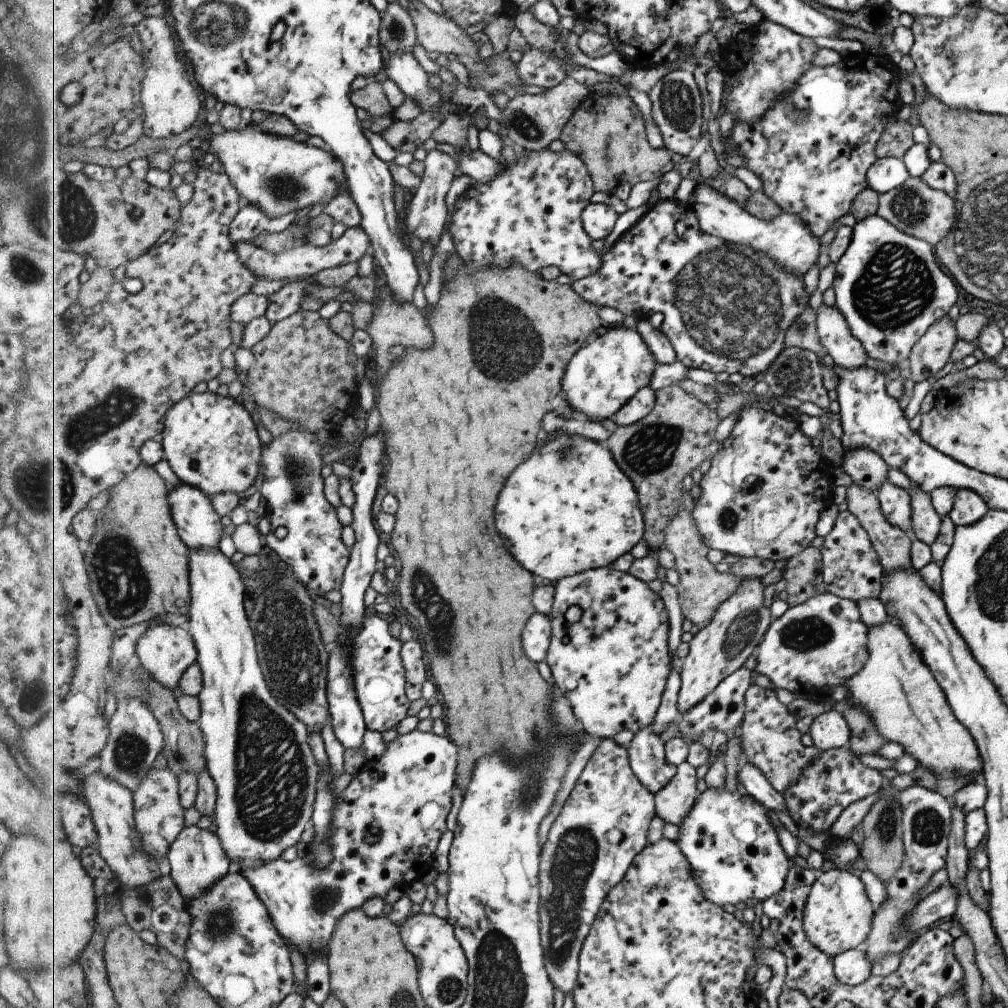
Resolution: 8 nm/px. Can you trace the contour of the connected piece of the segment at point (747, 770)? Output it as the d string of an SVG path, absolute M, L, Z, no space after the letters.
M741 761L738 776L741 784L758 801L762 801L768 809L774 811L786 811L790 816L793 815L787 808L787 801L784 794L780 793L766 777L766 774L753 763Z

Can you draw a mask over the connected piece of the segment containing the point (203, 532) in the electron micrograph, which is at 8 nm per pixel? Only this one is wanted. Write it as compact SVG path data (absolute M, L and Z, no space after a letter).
M180 482L171 495L176 525L194 551L220 549L226 528L212 498L197 487Z

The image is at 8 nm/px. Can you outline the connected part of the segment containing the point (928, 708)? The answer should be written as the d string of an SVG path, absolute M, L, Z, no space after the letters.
M892 620L869 628L868 648L872 664L844 684L852 706L866 708L867 715L874 718L877 732L892 743L902 744L905 753L918 761L918 766L933 770L934 774L954 770L957 777L973 775L975 780L982 781L982 760L970 732L954 718L942 688L906 632Z

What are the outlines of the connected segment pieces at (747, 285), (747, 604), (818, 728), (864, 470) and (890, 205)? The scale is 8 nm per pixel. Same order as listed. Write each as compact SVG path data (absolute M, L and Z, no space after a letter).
M677 199L659 200L657 204L650 207L647 214L625 232L604 258L605 264L600 272L572 284L583 298L597 306L615 307L625 314L636 315L638 318L648 319L652 314L663 313L665 322L662 330L671 337L681 362L684 362L689 368L705 369L716 374L727 372L731 375L735 372L740 372L745 376L747 384L760 379L770 369L773 362L782 355L782 352L787 347L785 341L788 330L794 325L797 318L804 313L804 310L809 307L808 301L811 296L806 294L804 280L801 275L794 275L784 271L781 265L776 265L769 257L765 256L765 253L760 253L749 247L736 247L704 231L701 228L700 218L694 206L690 203L684 204L684 202Z
M746 579L743 588L732 599L722 604L715 620L707 628L702 629L691 641L691 652L686 658L681 674L683 688L679 699L679 710L686 714L704 703L732 674L740 671L748 658L763 644L771 625L777 618L772 618L772 610L766 606L764 590L766 585L763 579Z
M836 710L824 712L814 718L810 729L813 747L820 751L838 749L850 743L851 728L844 719L843 714Z
M861 447L843 451L841 468L852 481L865 490L875 492L888 479L889 467L880 454Z
M909 177L898 188L880 194L877 215L901 232L915 238L922 238L928 244L936 246L940 238L944 239L955 224L955 200L954 196L946 192L932 189L920 177Z

